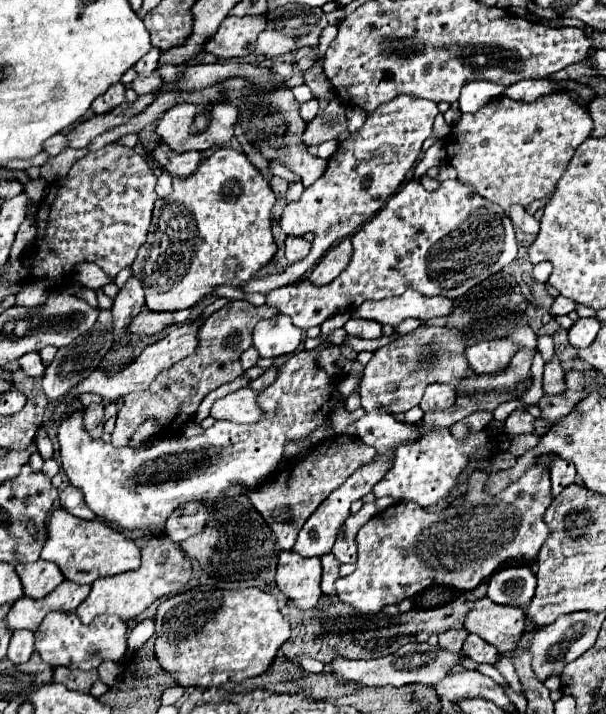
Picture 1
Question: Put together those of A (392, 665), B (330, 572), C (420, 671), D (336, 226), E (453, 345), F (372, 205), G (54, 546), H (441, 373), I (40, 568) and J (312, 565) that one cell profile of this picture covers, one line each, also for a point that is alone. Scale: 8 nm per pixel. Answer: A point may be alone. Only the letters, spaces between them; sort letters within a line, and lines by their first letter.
A C
B
D F
E H
G
I
J

